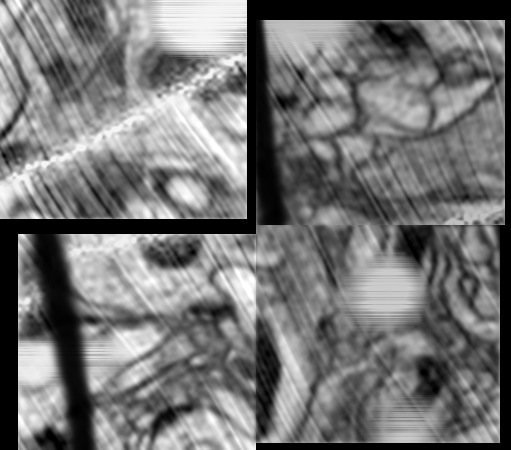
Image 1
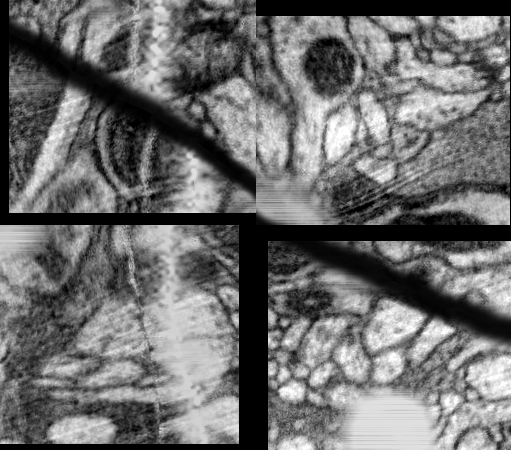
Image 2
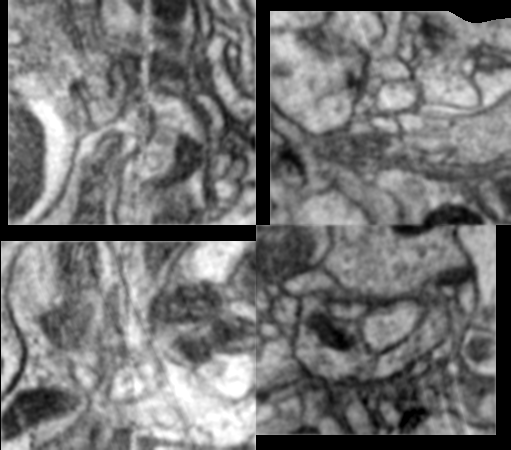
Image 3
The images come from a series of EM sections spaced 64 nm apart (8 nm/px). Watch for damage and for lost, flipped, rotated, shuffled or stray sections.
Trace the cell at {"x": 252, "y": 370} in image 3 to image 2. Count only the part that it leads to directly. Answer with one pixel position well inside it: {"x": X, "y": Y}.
{"x": 202, "y": 314}

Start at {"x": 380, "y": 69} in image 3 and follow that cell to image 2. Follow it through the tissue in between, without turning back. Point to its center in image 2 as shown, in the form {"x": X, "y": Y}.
{"x": 375, "y": 114}

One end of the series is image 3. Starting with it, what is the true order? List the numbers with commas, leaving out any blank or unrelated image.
3, 1, 2

